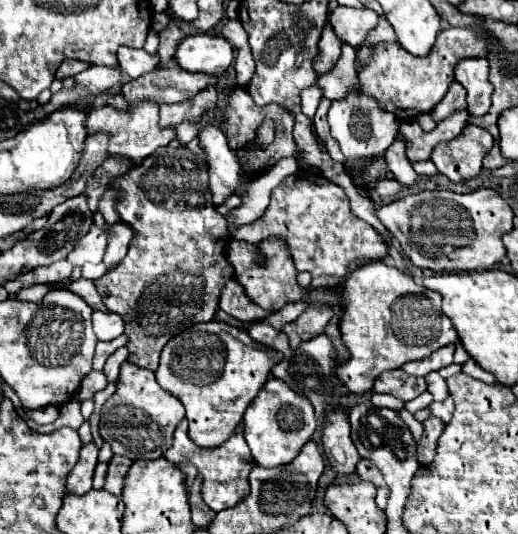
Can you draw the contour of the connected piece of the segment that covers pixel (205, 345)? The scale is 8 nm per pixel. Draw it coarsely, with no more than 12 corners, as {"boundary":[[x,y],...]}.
{"boundary":[[228,323],[172,337],[154,375],[190,439],[226,443],[280,359]]}

